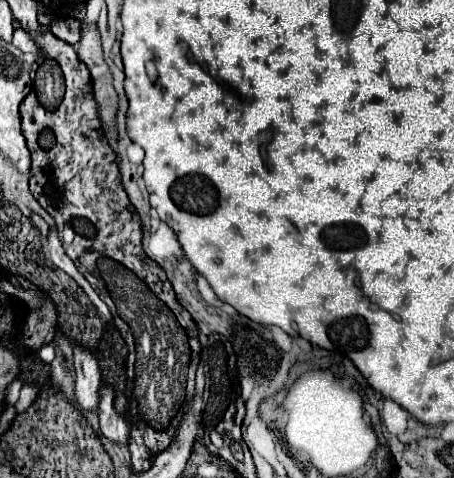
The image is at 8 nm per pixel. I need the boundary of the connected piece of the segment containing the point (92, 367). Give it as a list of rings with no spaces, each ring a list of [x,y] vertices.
[[[74,348],[74,368],[76,368],[76,386],[74,396],[84,412],[98,412],[102,376],[98,362],[84,348]]]

